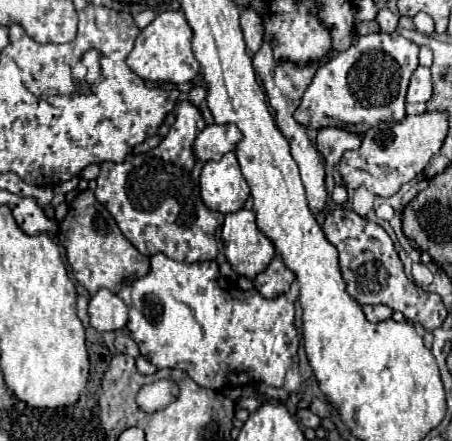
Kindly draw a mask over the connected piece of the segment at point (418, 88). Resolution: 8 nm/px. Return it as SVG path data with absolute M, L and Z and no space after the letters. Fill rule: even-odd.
M419 65L415 69L415 73L411 75L411 83L409 83L409 91L407 91L407 103L421 103L421 101L429 101L433 93L433 85L431 85L431 69Z

